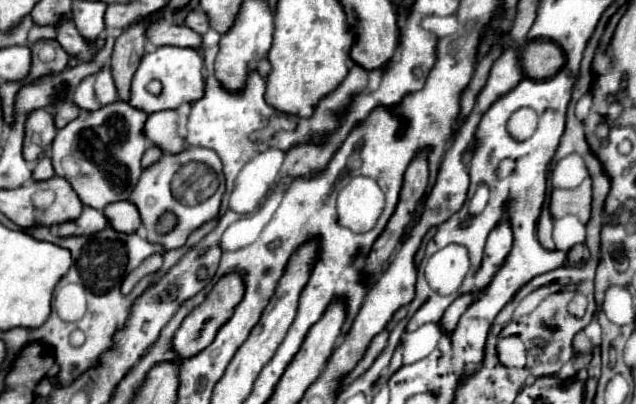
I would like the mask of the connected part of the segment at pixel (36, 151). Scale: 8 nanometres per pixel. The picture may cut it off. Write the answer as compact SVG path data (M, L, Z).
M35 110L31 112L27 124L25 124L25 144L23 144L23 156L31 160L39 160L43 152L53 144L55 140L55 114L49 110Z

